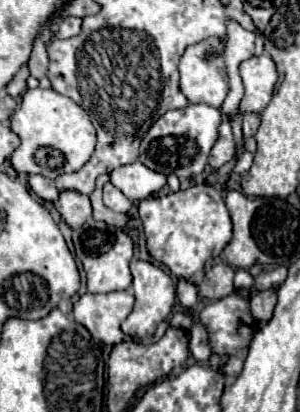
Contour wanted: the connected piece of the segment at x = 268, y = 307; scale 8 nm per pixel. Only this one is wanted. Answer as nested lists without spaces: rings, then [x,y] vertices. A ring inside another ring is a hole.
[[[273,289],[271,291],[261,291],[261,293],[253,295],[253,299],[251,299],[251,311],[253,311],[253,317],[257,319],[259,327],[267,325],[267,321],[273,315],[275,303],[277,303],[277,293]]]

